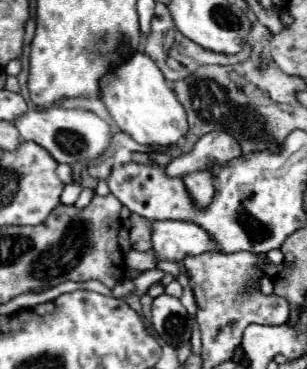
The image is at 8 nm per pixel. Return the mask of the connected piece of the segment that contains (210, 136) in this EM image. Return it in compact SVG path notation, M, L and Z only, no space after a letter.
M214 130L214 132L204 134L188 154L174 158L166 166L166 172L168 172L168 176L182 178L190 172L202 170L208 164L230 162L232 158L238 158L240 154L242 154L242 148L234 136L230 136L224 130Z

